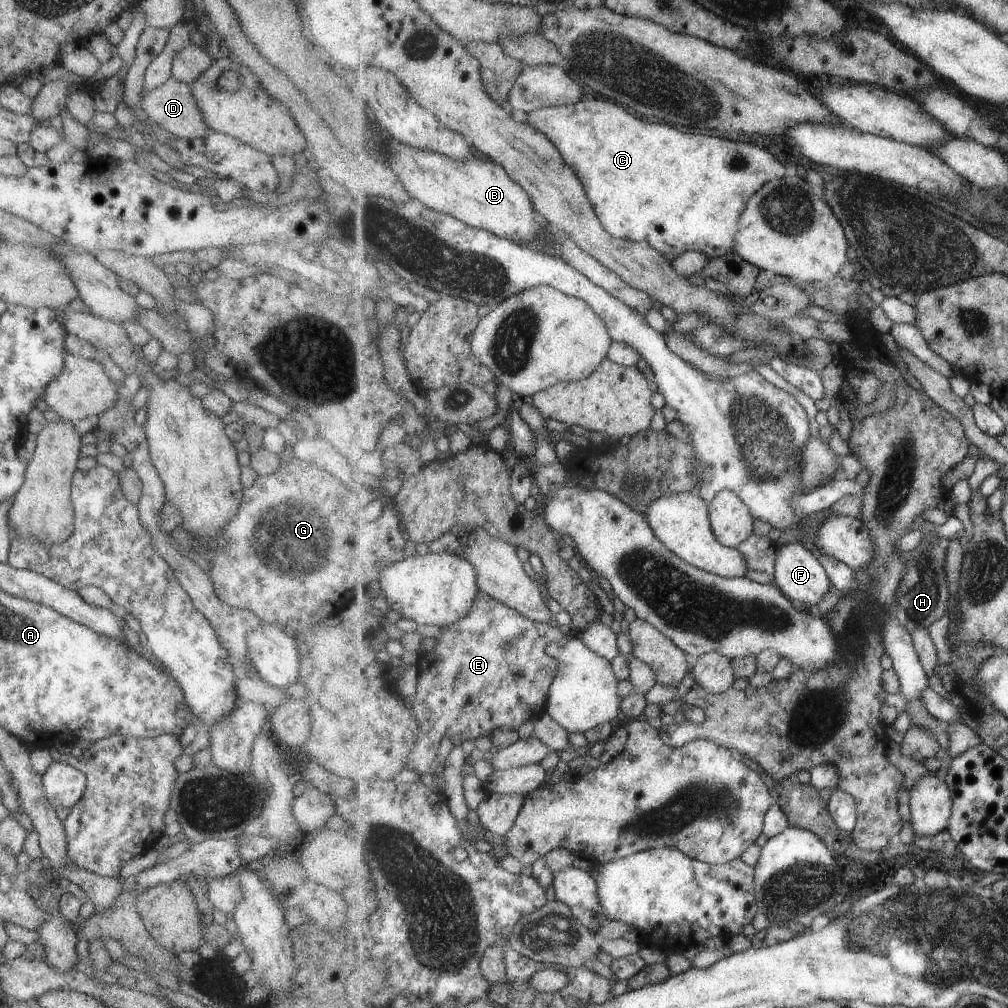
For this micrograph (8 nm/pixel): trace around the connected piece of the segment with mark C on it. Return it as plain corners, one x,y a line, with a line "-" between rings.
591,97
589,100
580,100
579,102
568,105
557,105
530,112
527,116
526,123
541,130
543,134
547,134
547,138
555,144
563,155
565,162
574,169
581,182
586,187
595,212
599,215
599,220
606,226
607,232
611,236
622,238
623,240
632,240
637,242
647,242
649,246
655,247
655,250
663,252
663,254
673,254
677,256
687,251
697,251
707,254
710,259
723,256
733,251
735,244
735,232
739,228
739,217
743,214
743,209
747,206
749,198
769,180
773,178
783,178
785,176
785,166
769,150
759,148
755,144
746,142
729,142
725,138
713,138
713,136
703,136
703,134
683,134
683,130
673,128
671,124
663,124
663,122
647,122
645,118
639,118
635,114
631,114
627,108
621,110
619,104
609,102
605,98

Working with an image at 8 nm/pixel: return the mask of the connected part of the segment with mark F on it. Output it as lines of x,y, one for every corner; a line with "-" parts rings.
799,540
788,541
777,550
777,566
775,566
775,584
798,605
814,607
819,604
827,592
831,590
832,580
826,566
813,551

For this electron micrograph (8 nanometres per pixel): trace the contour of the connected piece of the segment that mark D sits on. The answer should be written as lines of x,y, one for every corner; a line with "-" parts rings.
169,77
161,86
149,90
141,99
141,108
144,110
149,121
155,122
163,130
175,137
193,139
205,138
210,133
209,126
203,122
203,114
193,98
190,83
184,83

